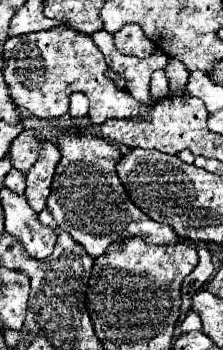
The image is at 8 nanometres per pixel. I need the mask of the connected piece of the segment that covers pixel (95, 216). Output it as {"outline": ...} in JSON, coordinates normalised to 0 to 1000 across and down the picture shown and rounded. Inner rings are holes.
{"outline":[[[341,354],[314,360],[314,371],[278,377],[251,411],[278,451],[233,509],[215,600],[233,606],[242,629],[296,663],[314,663],[350,697],[386,709],[413,737],[457,731],[493,697],[547,691],[574,674],[637,674],[664,697],[807,691],[762,646],[673,629],[619,589],[592,583],[520,497],[520,469],[547,451],[547,434],[511,411],[422,383],[368,377],[368,366]]]}

